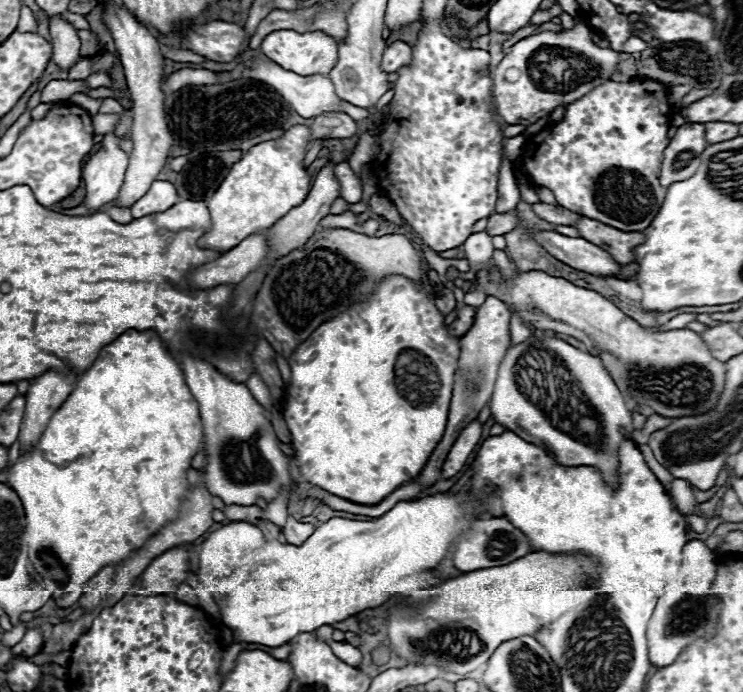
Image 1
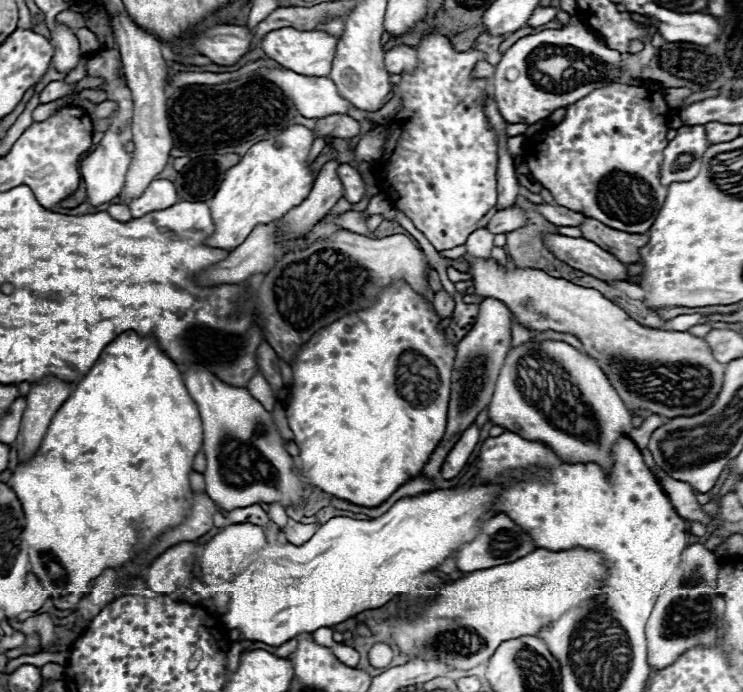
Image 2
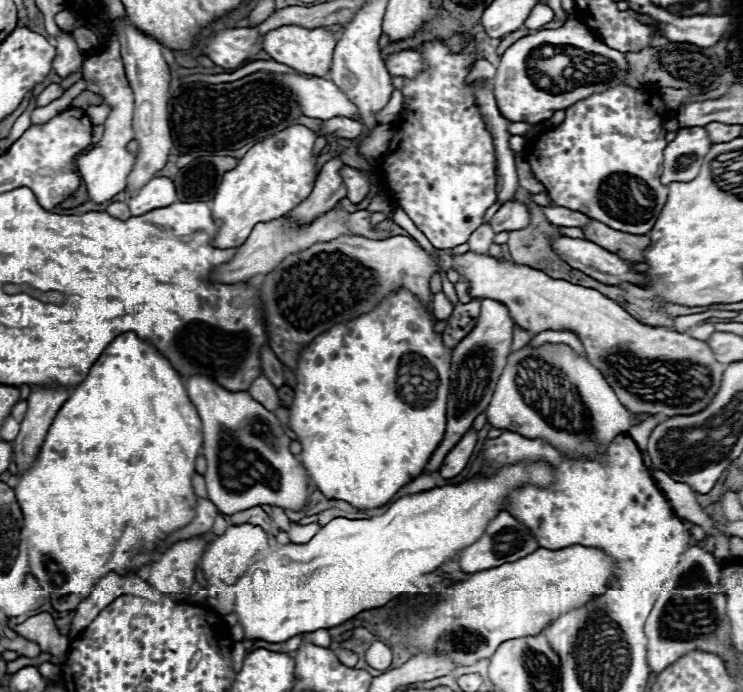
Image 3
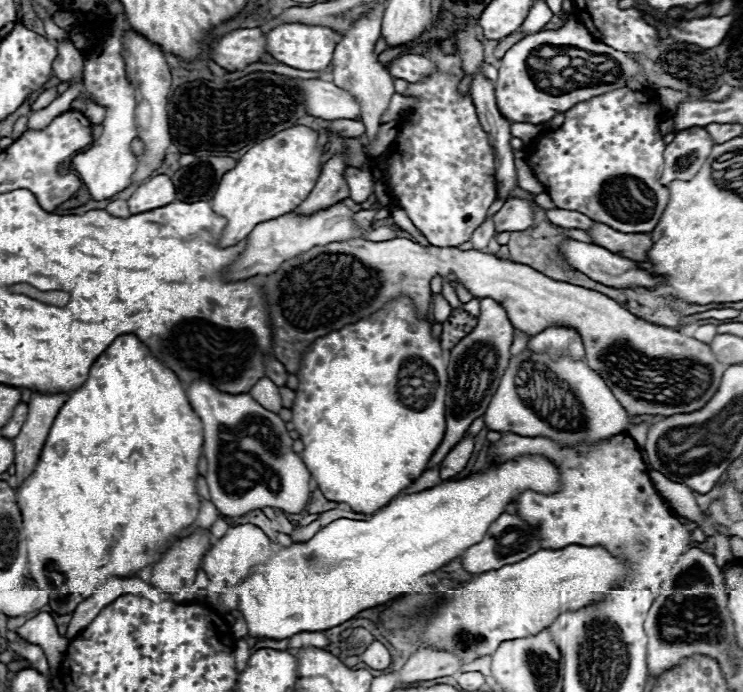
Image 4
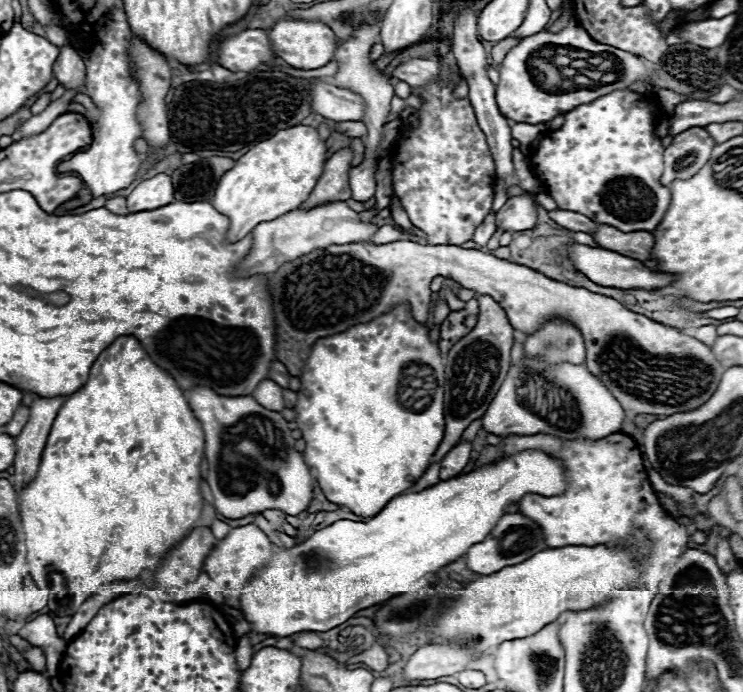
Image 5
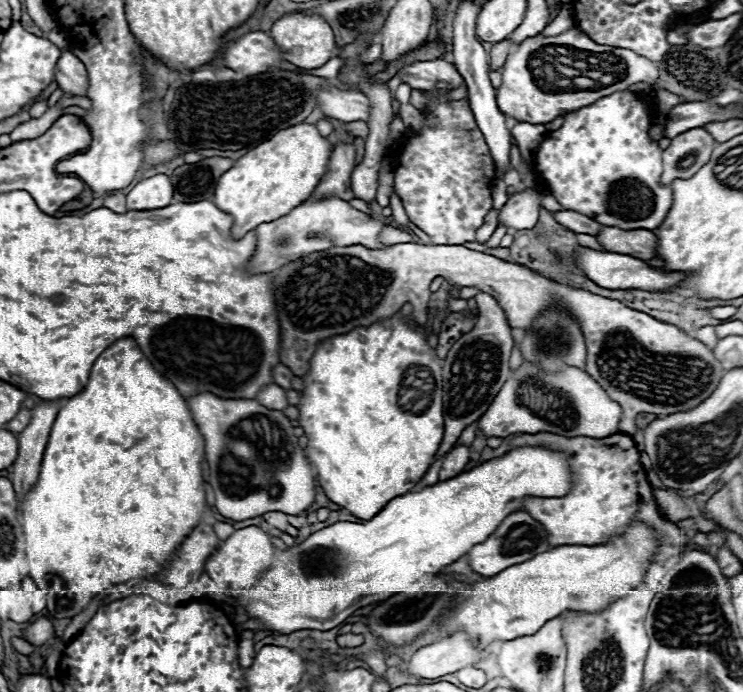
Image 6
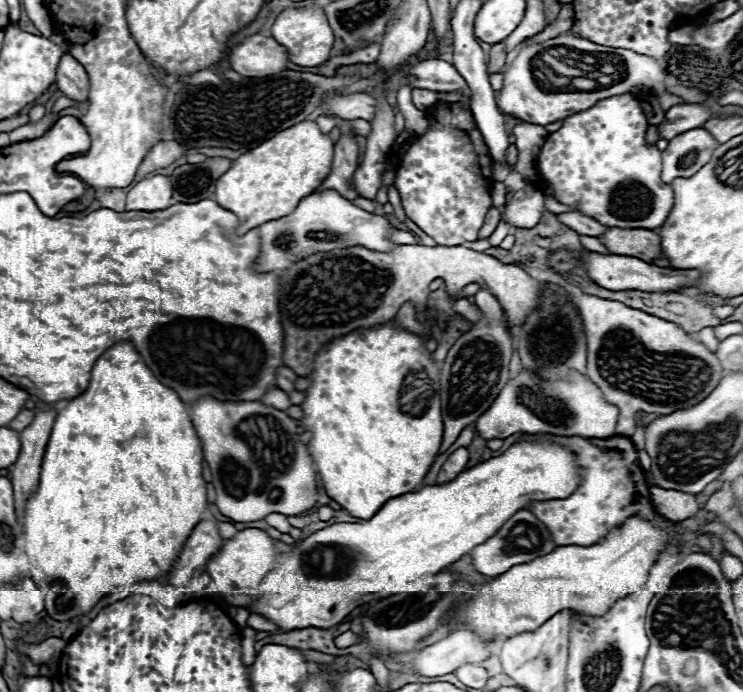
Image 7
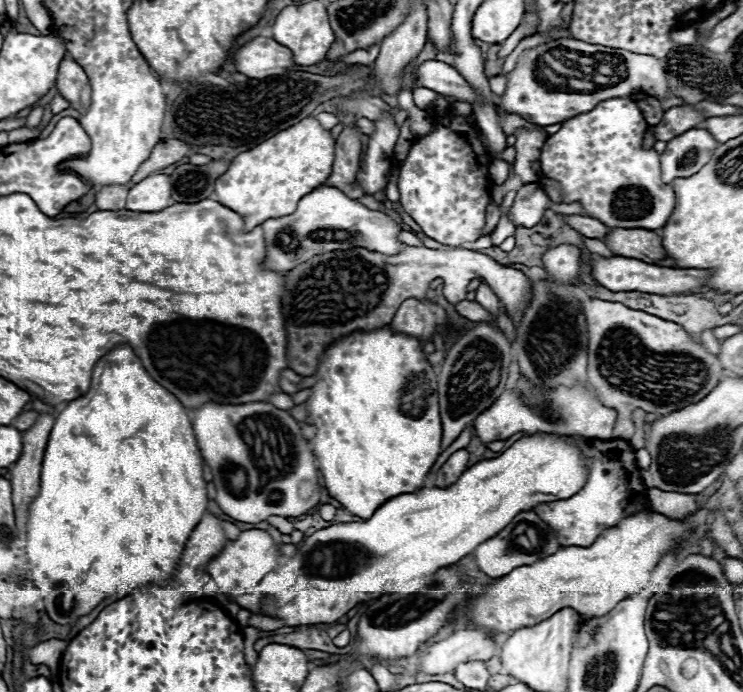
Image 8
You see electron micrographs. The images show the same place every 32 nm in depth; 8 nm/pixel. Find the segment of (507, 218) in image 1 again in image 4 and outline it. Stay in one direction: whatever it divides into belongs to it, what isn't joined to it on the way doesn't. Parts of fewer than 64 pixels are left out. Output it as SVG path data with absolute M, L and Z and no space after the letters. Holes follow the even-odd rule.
M510 198L504 206L494 214L494 228L496 232L516 232L526 230L532 226L532 208L528 200Z

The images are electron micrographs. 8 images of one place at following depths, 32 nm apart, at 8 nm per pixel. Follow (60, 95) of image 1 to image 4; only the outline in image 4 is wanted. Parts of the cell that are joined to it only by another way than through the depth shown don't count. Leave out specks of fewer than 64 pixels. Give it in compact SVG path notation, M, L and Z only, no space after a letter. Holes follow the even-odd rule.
M56 86L54 88L48 88L48 90L44 90L40 96L38 96L38 100L34 102L34 106L32 106L32 110L40 110L40 108L46 108L54 98L58 96L58 90L56 90Z

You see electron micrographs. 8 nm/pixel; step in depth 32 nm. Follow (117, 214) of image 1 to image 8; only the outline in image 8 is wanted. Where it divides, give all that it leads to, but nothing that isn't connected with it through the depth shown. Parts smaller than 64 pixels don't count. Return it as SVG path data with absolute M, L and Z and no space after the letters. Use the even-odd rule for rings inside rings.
M104 186L96 194L98 210L124 210L128 188L126 186Z

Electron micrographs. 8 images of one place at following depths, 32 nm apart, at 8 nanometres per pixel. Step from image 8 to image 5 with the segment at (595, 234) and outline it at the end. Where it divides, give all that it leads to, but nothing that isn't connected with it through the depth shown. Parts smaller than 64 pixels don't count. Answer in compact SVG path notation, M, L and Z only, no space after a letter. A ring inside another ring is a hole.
M550 210L548 216L562 228L566 230L580 230L580 232L594 232L596 228L596 222L590 220L588 216L584 214L578 214L578 212L572 212L572 210Z

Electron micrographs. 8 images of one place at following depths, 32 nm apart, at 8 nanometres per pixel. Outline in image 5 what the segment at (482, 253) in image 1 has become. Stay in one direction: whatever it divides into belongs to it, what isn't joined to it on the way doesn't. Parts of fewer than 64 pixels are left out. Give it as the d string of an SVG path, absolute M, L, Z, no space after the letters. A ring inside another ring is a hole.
M488 214L488 216L484 218L484 222L482 222L482 224L476 228L472 242L476 242L478 246L486 246L486 244L488 244L488 240L492 238L492 234L494 234L494 232L496 232L494 214Z

